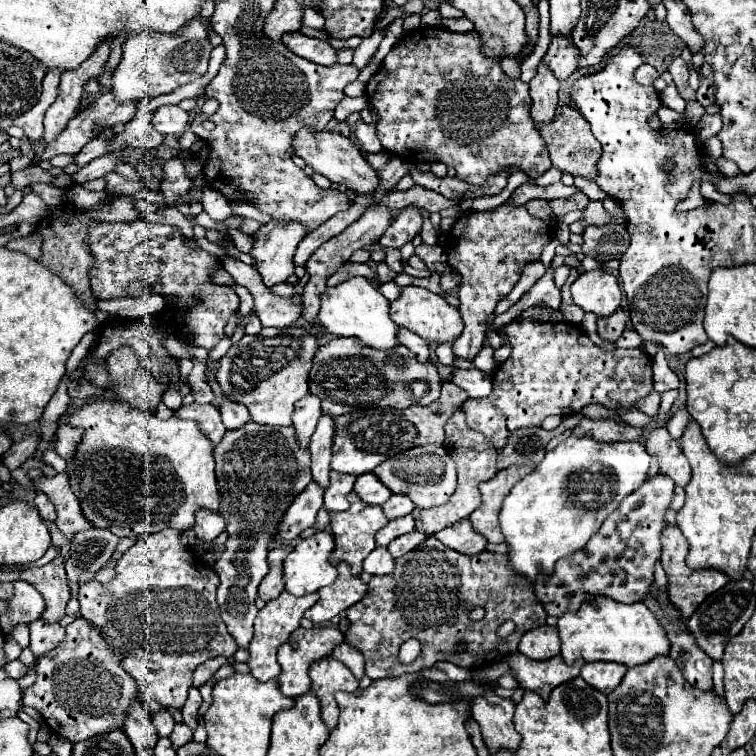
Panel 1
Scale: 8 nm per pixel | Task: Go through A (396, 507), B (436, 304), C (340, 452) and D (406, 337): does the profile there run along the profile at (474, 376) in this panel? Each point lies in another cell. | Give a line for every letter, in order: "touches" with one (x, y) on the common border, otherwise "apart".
A: apart
B: apart
C: touches (460, 387)
D: apart

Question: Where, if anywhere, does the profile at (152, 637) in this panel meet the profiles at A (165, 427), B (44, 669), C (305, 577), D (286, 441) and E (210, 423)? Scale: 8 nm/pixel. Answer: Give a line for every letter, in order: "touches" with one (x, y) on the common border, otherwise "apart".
A: touches (159, 531)
B: touches (113, 649)
C: apart
D: touches (219, 609)
E: apart

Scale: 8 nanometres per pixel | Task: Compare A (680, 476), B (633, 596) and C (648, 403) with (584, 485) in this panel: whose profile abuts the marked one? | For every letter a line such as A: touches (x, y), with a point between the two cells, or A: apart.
A: touches (646, 450)
B: touches (590, 537)
C: apart

